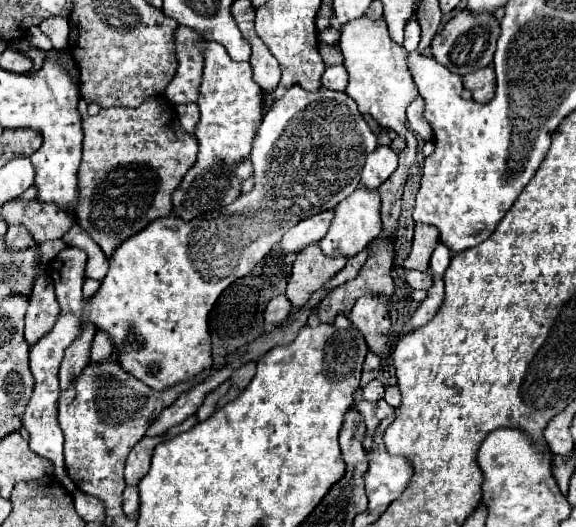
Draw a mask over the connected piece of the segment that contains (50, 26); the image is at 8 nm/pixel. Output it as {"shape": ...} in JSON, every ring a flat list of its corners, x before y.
{"shape":[[48,17,40,23,42,33,54,43,54,49,64,49,68,43,68,19]]}

